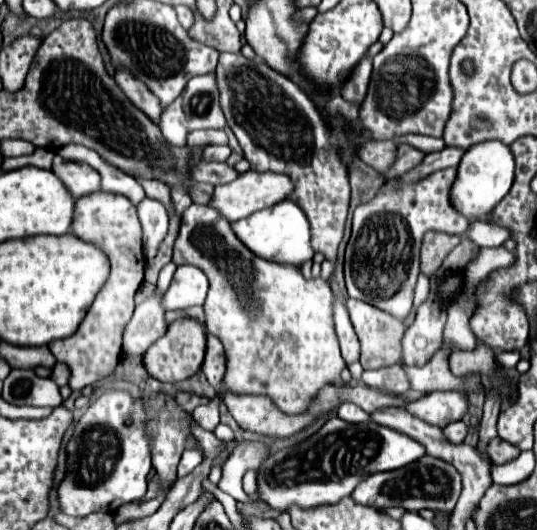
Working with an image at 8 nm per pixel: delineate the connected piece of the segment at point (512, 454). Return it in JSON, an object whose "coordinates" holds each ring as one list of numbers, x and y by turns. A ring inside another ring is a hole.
{"coordinates":[[495,437,491,443,489,443,489,455,491,455,491,461,495,465,503,465,503,463,509,463,513,461,521,451,515,449,515,445,509,445,507,441,501,441,499,437]]}

